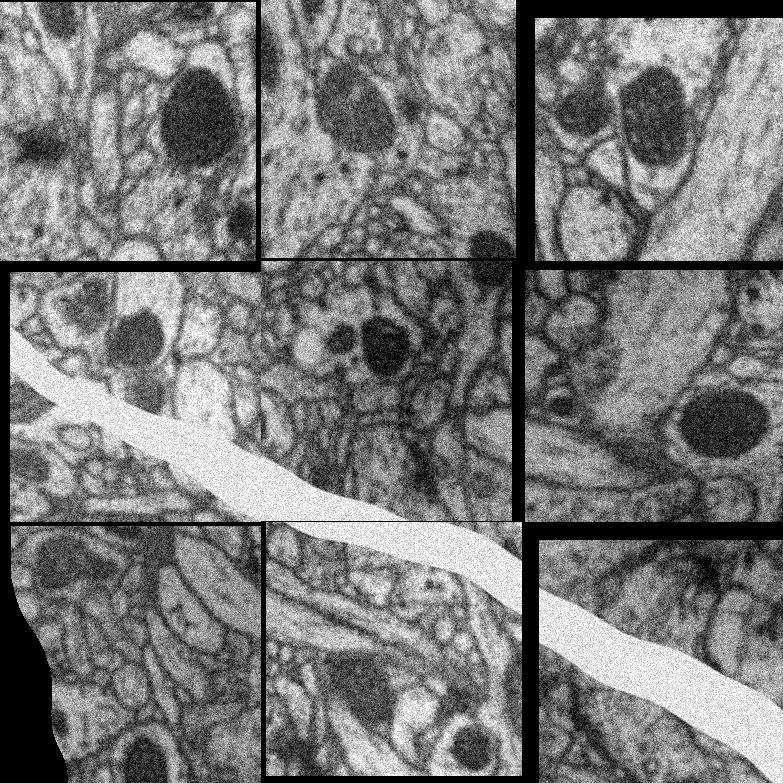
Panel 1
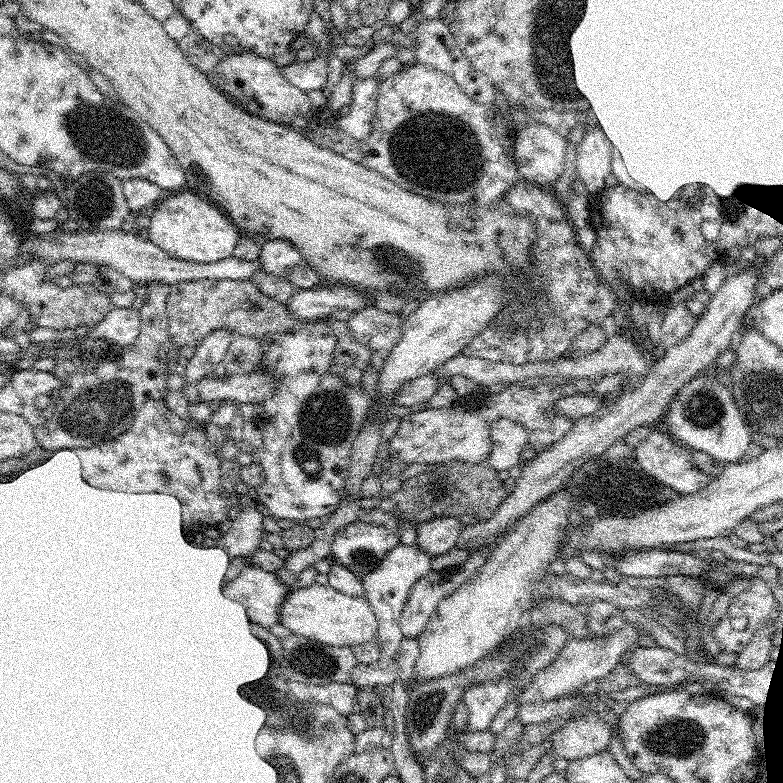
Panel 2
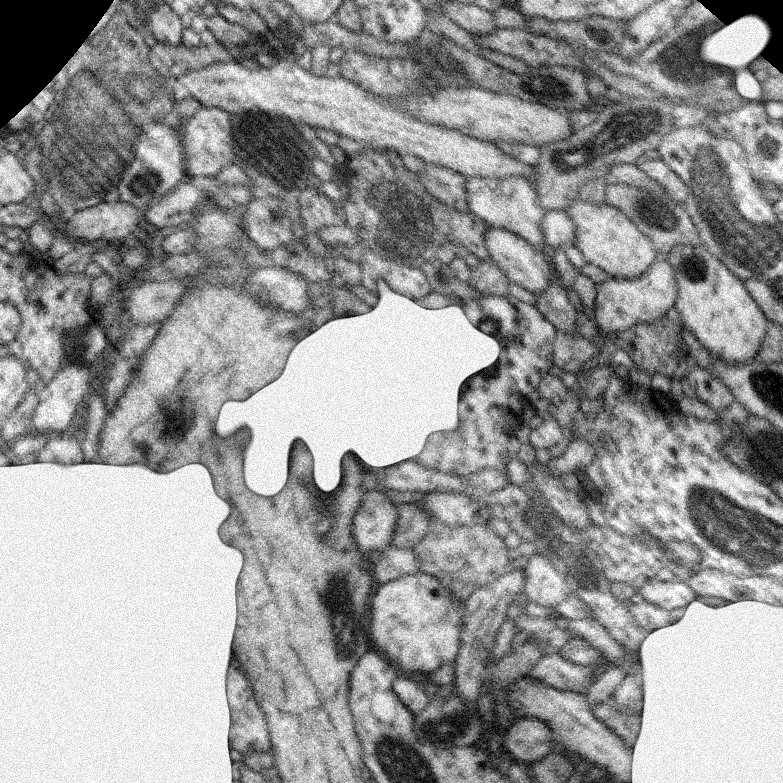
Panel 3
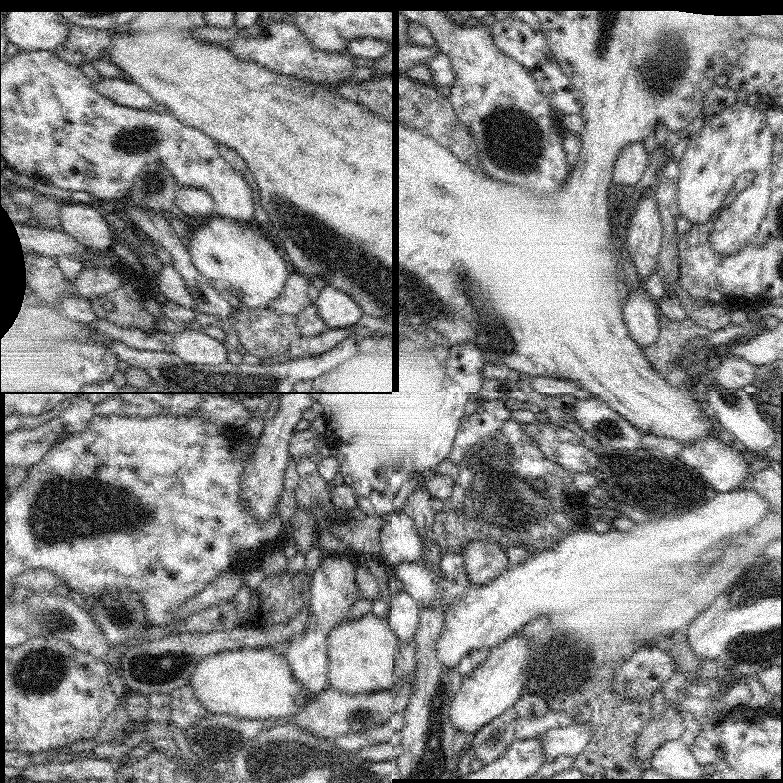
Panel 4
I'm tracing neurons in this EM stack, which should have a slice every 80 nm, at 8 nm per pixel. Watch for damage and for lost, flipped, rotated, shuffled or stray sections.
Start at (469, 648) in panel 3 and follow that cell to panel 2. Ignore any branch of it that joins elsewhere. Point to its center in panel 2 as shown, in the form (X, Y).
(100, 403)

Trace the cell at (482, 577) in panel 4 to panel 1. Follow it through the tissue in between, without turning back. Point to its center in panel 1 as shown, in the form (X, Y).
(283, 544)

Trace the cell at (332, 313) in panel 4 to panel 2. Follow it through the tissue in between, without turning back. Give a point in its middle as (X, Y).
(281, 257)

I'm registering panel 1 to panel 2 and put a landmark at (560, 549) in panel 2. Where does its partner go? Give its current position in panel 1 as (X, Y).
(285, 638)

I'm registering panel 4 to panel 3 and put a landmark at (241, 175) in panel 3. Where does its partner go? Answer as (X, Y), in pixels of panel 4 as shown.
(669, 448)

